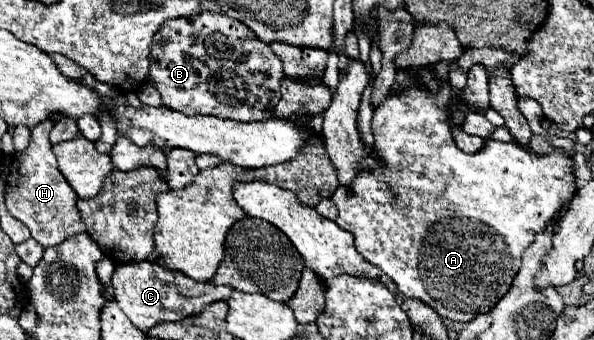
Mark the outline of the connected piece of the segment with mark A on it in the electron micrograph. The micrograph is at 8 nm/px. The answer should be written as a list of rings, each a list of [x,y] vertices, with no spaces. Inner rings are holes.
[[[440,62],[430,66],[438,79],[442,82],[442,90],[438,94],[428,92],[422,86],[404,86],[404,82],[396,81],[392,87],[391,94],[374,110],[374,118],[372,118],[372,132],[374,132],[374,158],[376,158],[376,170],[366,170],[366,172],[358,172],[356,178],[348,184],[348,186],[340,186],[334,194],[332,194],[332,202],[338,208],[338,226],[352,232],[358,244],[358,250],[362,252],[362,256],[366,256],[366,260],[374,266],[378,266],[384,274],[388,274],[396,286],[400,288],[400,292],[404,296],[410,298],[418,298],[426,304],[430,304],[442,318],[452,320],[452,322],[462,322],[468,324],[470,320],[474,320],[474,316],[484,314],[488,310],[492,310],[496,306],[496,302],[508,292],[518,268],[520,268],[520,256],[524,252],[524,248],[528,248],[534,242],[534,234],[542,232],[542,226],[546,226],[546,222],[554,216],[558,216],[562,212],[562,208],[566,208],[566,204],[572,200],[574,192],[576,192],[576,178],[572,176],[572,160],[568,156],[562,156],[560,152],[552,152],[552,154],[532,154],[526,152],[522,146],[518,144],[508,144],[508,142],[496,142],[496,140],[488,140],[478,152],[468,154],[462,152],[452,138],[450,132],[450,118],[448,118],[448,107],[452,98],[452,89],[449,84],[448,76],[446,76],[446,64],[448,62]]]

